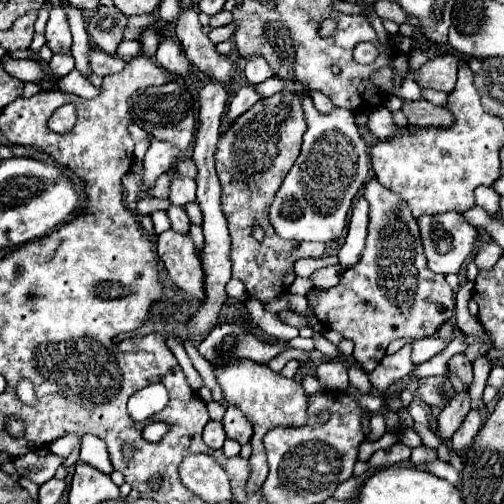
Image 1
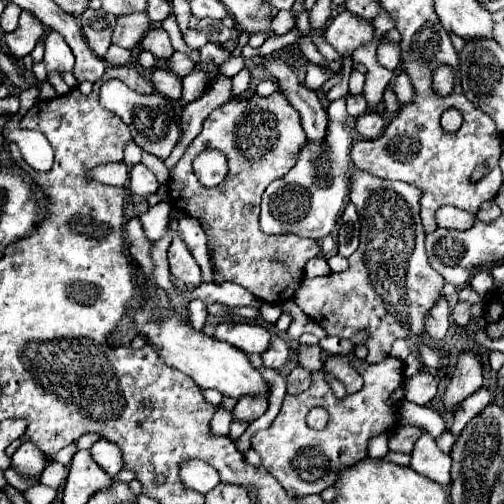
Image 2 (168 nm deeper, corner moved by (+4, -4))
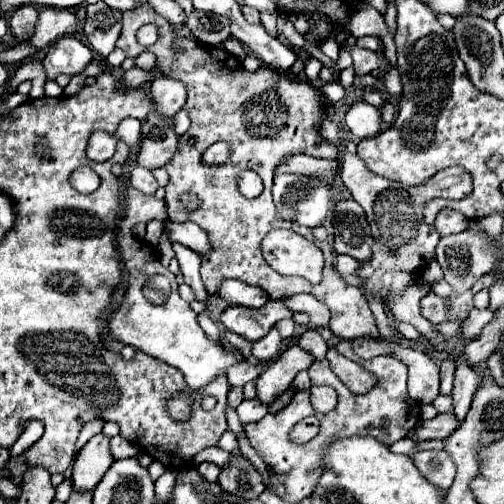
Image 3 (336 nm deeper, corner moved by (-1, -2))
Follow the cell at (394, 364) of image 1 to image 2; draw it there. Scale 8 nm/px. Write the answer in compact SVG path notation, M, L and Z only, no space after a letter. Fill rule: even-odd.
M350 356L350 362L354 364L354 368L358 368L358 372L364 378L364 388L360 392L338 400L332 394L330 386L324 382L322 374L314 372L312 386L298 396L286 394L282 410L272 422L272 426L256 432L252 438L252 448L260 454L262 466L294 498L320 494L326 488L334 486L342 468L366 458L368 438L386 430L390 432L398 420L398 414L392 414L392 410L388 408L388 398L404 382L402 362L392 356L384 358L378 364L364 364L356 356ZM314 406L324 406L330 412L330 422L320 432L308 428L306 424L306 414Z

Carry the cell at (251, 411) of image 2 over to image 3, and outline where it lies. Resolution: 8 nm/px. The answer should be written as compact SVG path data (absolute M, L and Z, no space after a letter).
M289 346L277 360L267 364L267 370L255 380L257 382L257 398L263 404L271 404L281 392L285 392L293 378L301 370L309 370L315 362L311 352L303 350L301 346Z

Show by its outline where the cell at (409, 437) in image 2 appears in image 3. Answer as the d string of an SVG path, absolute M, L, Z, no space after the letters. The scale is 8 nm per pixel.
M453 412L437 414L433 420L421 422L415 430L409 432L409 438L421 442L421 440L445 440L455 428L459 426L459 420Z

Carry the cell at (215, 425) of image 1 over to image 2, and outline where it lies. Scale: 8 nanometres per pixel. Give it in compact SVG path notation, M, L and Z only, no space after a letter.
M216 410L214 418L210 422L210 432L214 436L228 436L230 422L232 422L232 414L228 410Z

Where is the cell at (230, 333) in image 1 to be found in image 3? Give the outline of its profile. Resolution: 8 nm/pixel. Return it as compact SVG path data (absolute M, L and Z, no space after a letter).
M271 300L269 304L265 304L259 310L239 306L239 304L229 306L221 314L219 320L225 324L227 330L233 330L233 332L241 334L243 338L247 338L249 342L255 342L255 340L263 338L277 320L291 318L291 316L293 316L293 312L281 300Z

